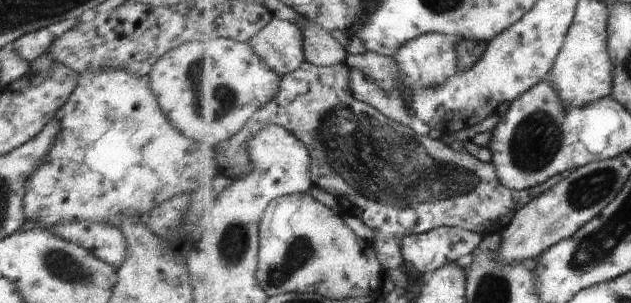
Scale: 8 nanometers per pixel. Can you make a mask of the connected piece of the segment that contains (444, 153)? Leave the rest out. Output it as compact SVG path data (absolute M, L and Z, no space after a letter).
M306 62L297 71L289 73L283 78L280 94L249 121L248 127L245 127L240 135L226 142L226 146L221 149L221 160L234 176L247 175L251 169L243 167L250 164L250 159L245 158L249 156L247 143L251 135L269 124L288 128L298 139L303 140L312 152L314 184L336 196L344 217L359 217L377 231L374 247L385 271L401 267L404 259L402 239L407 235L427 234L442 226L461 228L484 236L492 235L511 224L513 216L532 203L533 199L541 197L577 170L577 167L567 169L535 188L524 191L512 189L501 180L498 168L493 162L483 163L467 151L459 153L452 145L433 139L431 135L417 135L417 131L403 127L401 123L383 115L373 105L360 101L353 94L352 71L348 64L317 66Z

